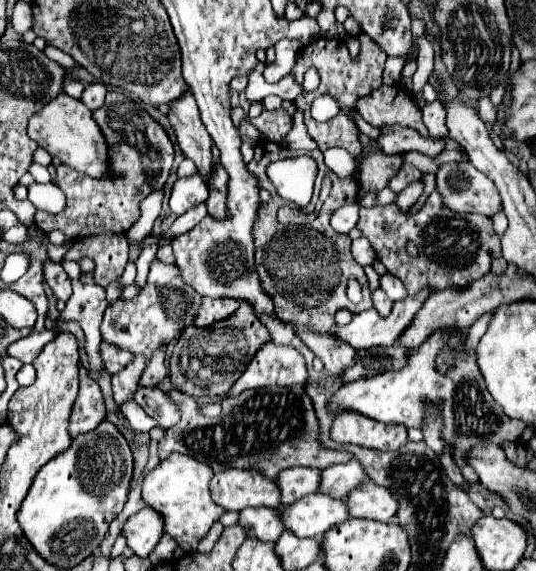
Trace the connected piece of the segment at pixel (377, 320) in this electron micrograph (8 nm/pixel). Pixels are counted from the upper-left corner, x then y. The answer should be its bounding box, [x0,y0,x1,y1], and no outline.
[333,286,429,350]

